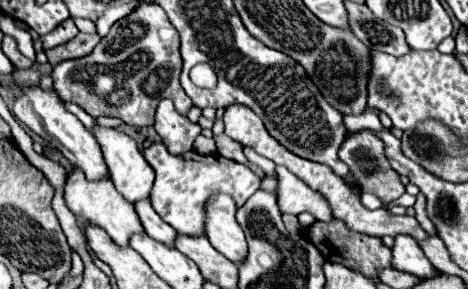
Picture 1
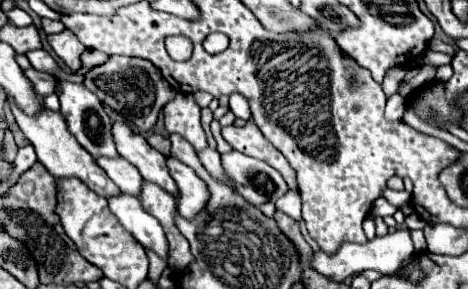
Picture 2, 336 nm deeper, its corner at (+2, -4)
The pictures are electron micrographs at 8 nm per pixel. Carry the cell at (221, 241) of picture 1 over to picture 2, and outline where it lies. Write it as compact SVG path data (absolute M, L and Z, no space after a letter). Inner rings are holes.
M174 156L168 158L168 168L180 188L178 212L186 220L194 220L208 204L208 186L204 184L204 180L196 178L196 172L192 172L192 168L182 164Z

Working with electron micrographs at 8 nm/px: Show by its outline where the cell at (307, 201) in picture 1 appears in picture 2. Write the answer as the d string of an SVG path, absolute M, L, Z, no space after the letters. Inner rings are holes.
M232 150L222 154L222 166L234 180L240 196L250 204L262 206L266 202L276 202L288 192L284 178L270 164L242 152Z

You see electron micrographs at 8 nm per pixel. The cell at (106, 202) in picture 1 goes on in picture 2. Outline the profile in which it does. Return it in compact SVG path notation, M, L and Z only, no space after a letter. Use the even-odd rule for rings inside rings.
M10 104L10 106L12 106L12 114L14 114L20 130L32 142L38 160L46 166L46 170L54 178L72 178L74 176L74 178L82 180L90 190L94 190L102 198L120 194L120 188L116 188L116 184L112 184L112 180L108 180L108 176L104 176L104 170L94 162L94 158L78 144L78 140L72 140L72 136L68 132L66 122L64 122L60 112L42 110L36 116L26 116L20 108L16 108L16 104Z

